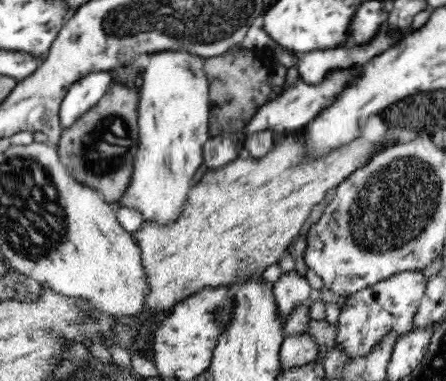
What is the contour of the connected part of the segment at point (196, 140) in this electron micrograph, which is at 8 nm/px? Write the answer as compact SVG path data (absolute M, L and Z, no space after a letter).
M164 51L151 55L148 67L141 72L142 85L138 106L138 137L133 172L129 186L118 204L133 208L144 222L157 226L171 226L185 211L193 176L203 163L203 148L214 130L210 122L209 82L204 72L204 58L186 51Z

